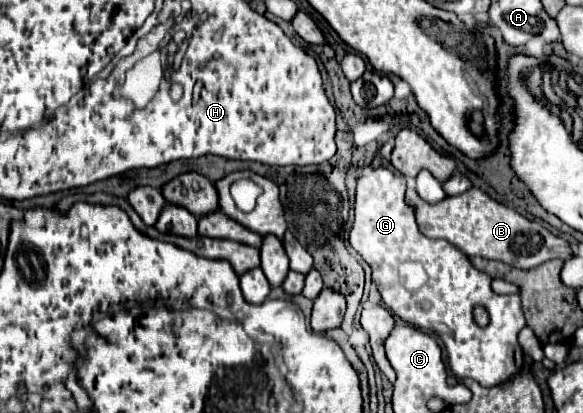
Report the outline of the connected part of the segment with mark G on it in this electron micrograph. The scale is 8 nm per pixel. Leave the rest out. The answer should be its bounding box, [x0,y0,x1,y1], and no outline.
[349,168,525,386]

